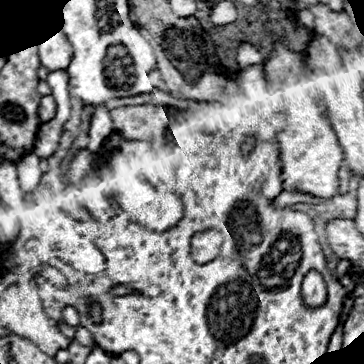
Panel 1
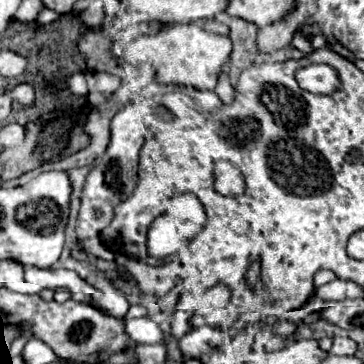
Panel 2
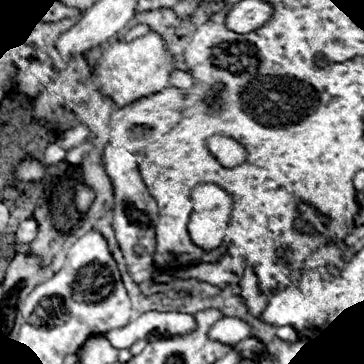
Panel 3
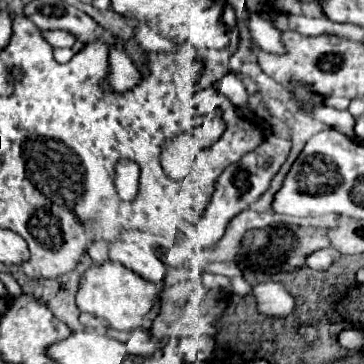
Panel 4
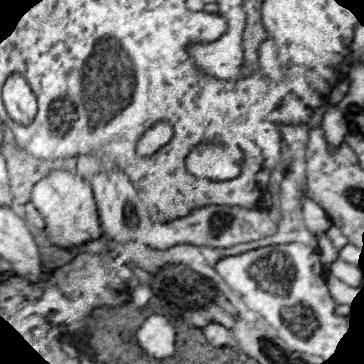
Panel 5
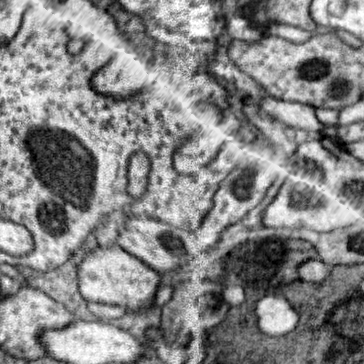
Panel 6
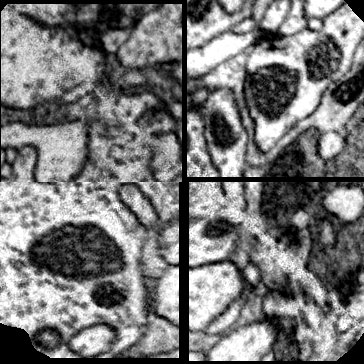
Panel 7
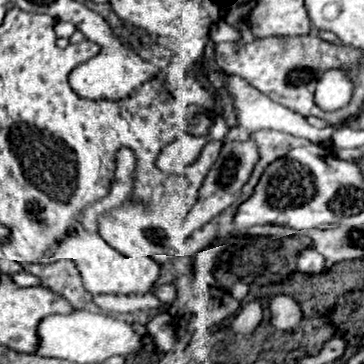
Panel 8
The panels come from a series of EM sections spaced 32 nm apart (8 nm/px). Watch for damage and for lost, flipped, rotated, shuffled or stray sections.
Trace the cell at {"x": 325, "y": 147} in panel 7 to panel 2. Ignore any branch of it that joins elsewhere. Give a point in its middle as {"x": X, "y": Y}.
{"x": 13, "y": 133}

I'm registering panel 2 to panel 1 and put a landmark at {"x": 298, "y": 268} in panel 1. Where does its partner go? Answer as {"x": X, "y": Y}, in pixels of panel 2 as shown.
{"x": 291, "y": 89}

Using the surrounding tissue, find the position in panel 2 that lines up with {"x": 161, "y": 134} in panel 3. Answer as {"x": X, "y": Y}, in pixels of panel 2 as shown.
{"x": 181, "y": 130}

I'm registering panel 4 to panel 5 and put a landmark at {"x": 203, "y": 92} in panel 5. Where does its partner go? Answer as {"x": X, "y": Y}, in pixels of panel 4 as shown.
{"x": 131, "y": 112}

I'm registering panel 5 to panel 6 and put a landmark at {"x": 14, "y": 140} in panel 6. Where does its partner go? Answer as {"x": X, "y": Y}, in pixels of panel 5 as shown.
{"x": 88, "y": 30}

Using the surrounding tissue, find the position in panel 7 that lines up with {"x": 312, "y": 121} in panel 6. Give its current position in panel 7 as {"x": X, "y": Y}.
{"x": 238, "y": 39}

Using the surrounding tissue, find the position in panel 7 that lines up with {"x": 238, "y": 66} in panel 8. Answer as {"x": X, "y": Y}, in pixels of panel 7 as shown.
{"x": 143, "y": 57}

